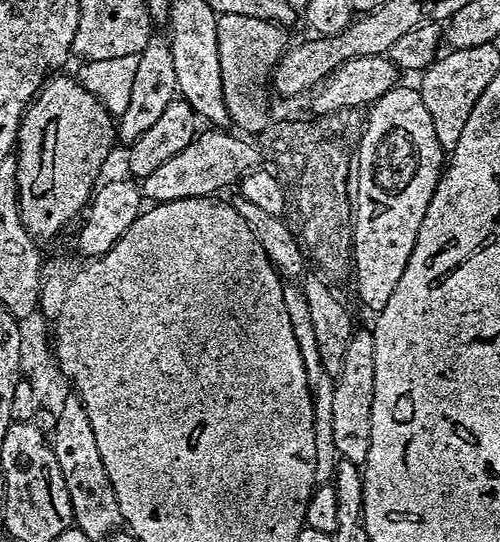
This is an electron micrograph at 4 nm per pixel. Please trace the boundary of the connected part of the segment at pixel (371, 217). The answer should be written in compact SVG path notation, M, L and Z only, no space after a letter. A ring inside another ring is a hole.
M416 85L394 86L379 96L368 110L369 119L363 130L365 134L369 133L367 138L371 145L365 154L356 158L358 196L352 212L352 273L357 276L357 290L362 300L380 308L391 292L395 292L395 284L399 284L407 260L411 260L419 236L419 224L423 224L427 204L431 204L433 189L441 179L443 151L431 112ZM392 145L397 146L397 150L393 150ZM397 173L414 177L413 182L400 182Z

